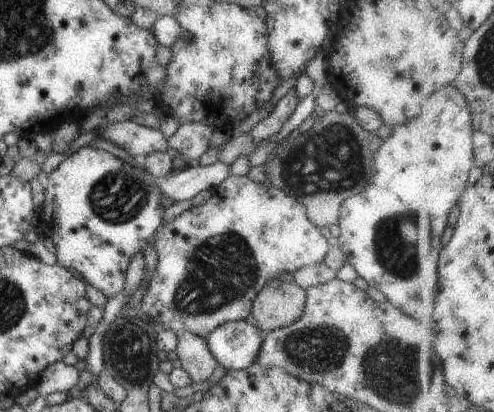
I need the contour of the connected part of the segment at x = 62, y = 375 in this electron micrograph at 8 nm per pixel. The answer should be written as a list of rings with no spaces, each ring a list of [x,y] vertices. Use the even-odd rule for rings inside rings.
[[[59,360],[49,364],[34,383],[38,395],[49,395],[55,391],[69,391],[79,381],[79,369]]]

